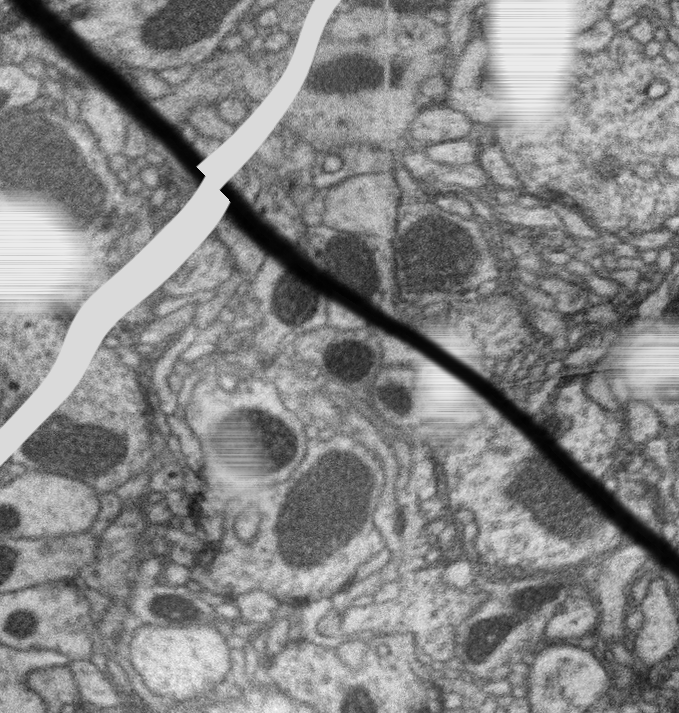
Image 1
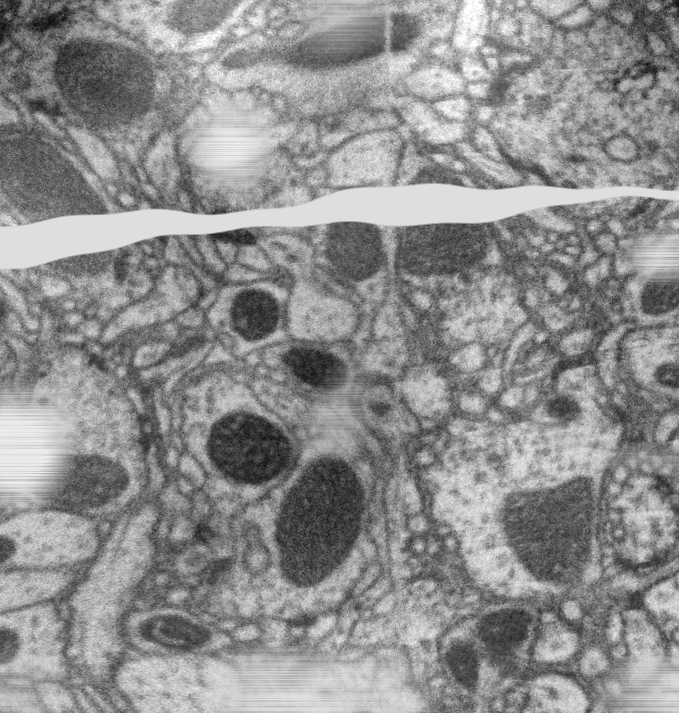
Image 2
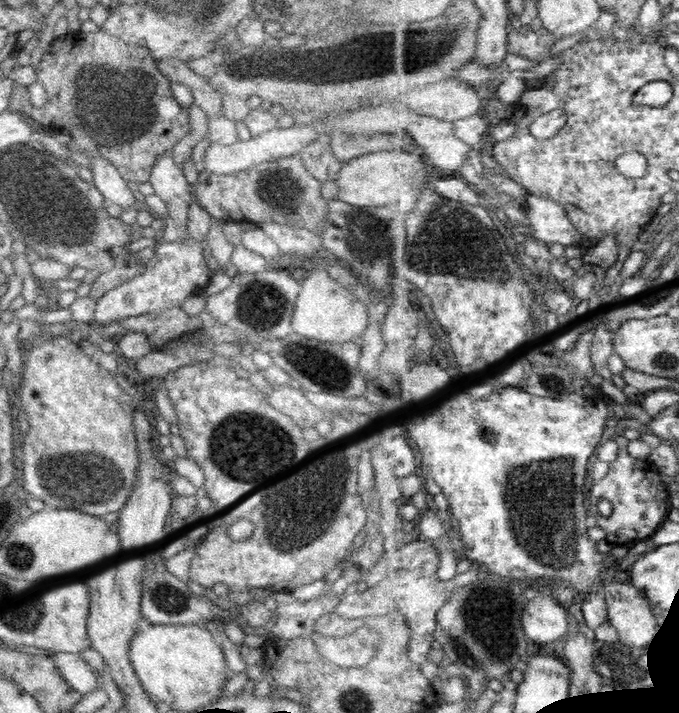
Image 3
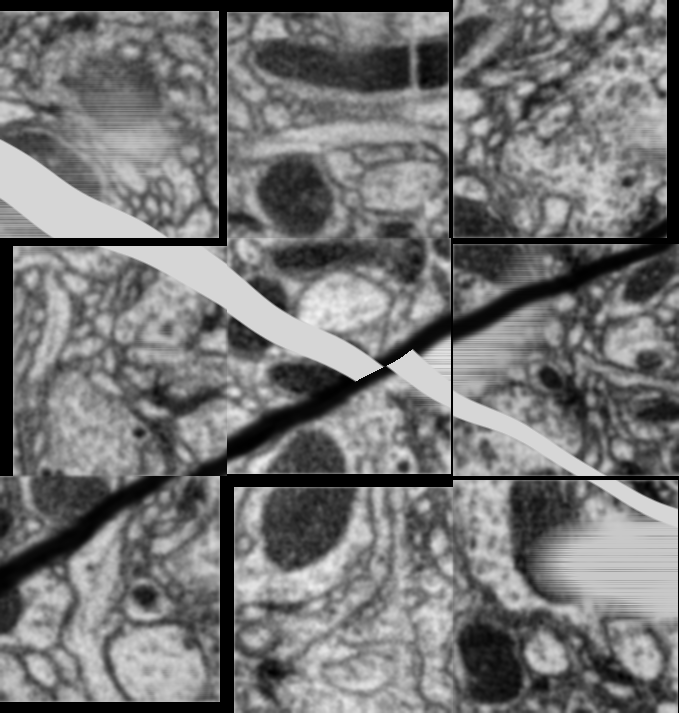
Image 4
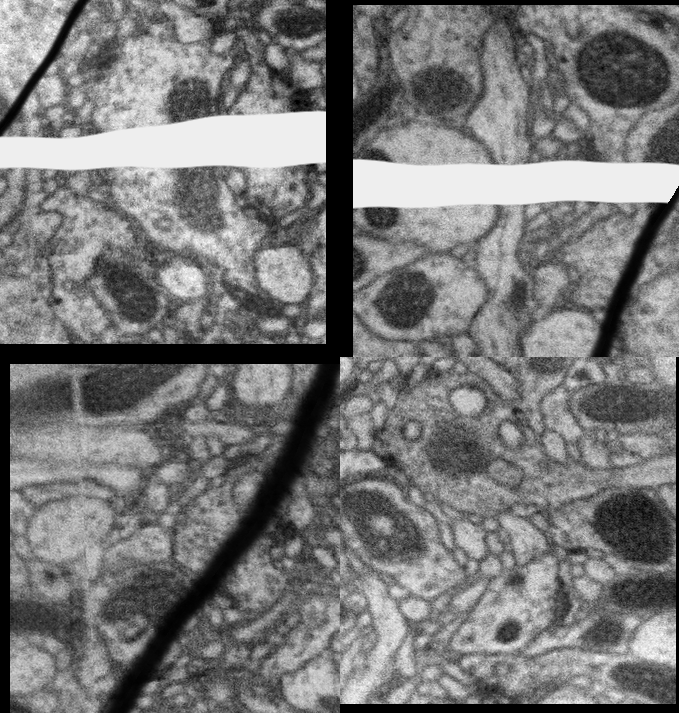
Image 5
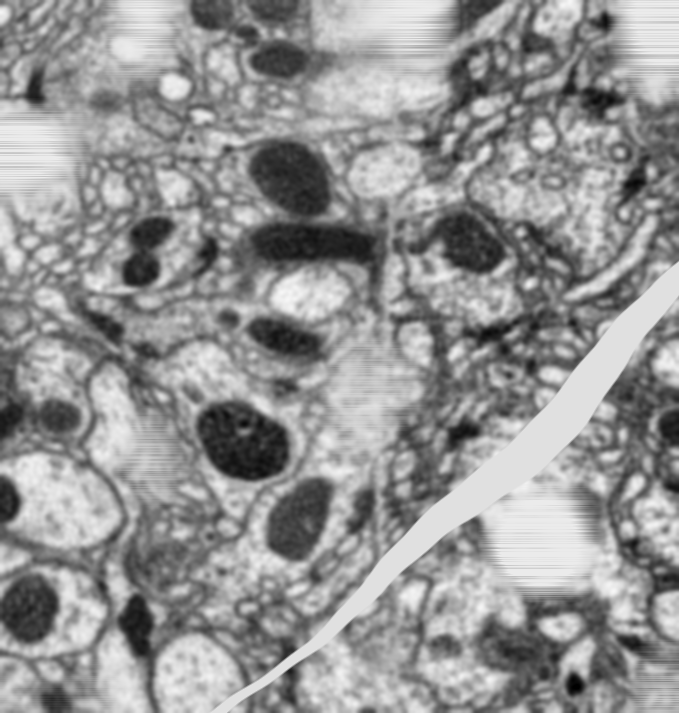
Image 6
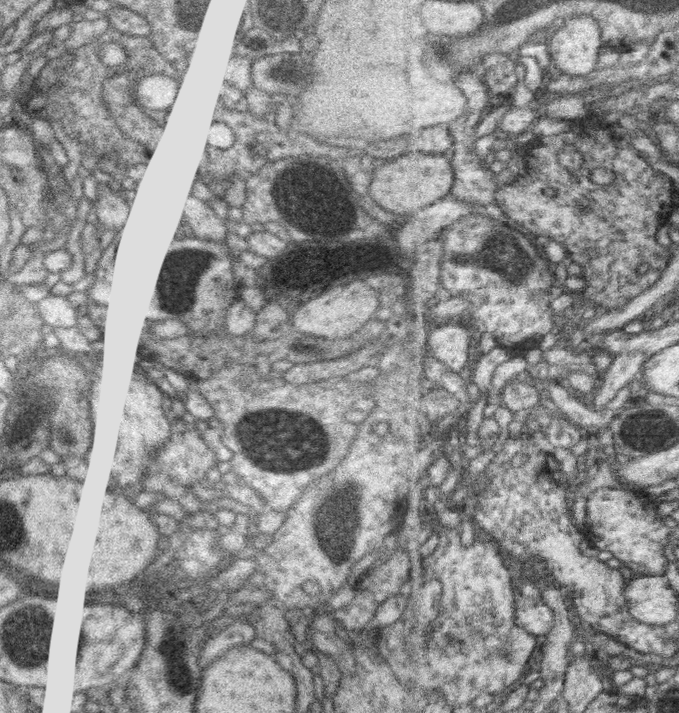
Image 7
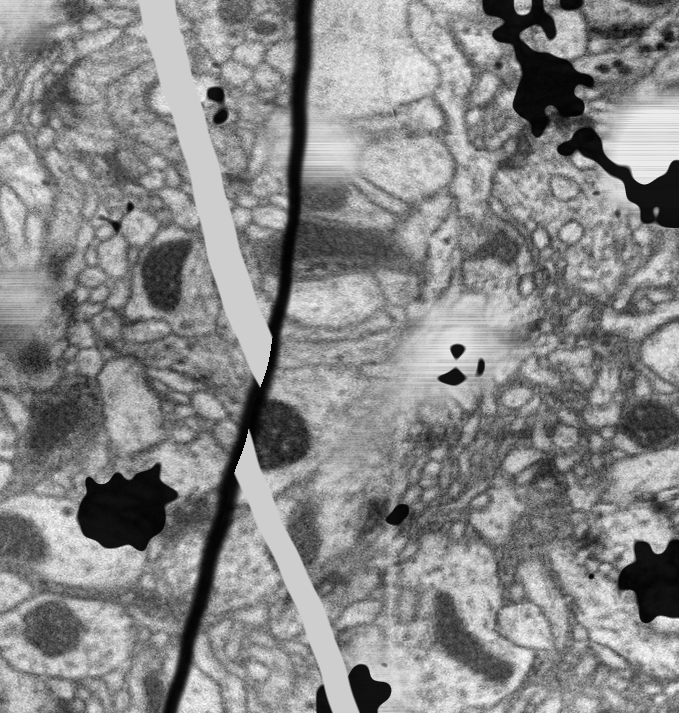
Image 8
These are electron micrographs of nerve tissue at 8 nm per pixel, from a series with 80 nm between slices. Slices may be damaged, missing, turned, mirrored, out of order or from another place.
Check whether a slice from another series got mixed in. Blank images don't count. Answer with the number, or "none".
none

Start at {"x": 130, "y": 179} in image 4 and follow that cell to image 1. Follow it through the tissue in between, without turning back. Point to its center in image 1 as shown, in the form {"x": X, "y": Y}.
{"x": 98, "y": 111}

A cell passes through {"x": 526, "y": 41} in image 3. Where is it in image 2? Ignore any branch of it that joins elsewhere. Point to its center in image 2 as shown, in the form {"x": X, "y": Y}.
{"x": 578, "y": 76}

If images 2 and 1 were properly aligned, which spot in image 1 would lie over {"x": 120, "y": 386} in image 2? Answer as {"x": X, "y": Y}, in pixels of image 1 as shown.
{"x": 123, "y": 359}

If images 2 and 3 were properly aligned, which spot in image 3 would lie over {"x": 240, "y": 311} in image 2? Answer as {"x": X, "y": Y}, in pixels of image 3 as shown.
{"x": 248, "y": 303}

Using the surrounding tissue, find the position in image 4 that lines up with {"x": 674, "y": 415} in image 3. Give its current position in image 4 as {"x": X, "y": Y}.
{"x": 652, "y": 415}

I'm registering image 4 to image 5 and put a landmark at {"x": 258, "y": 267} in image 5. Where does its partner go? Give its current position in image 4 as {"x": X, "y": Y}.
{"x": 615, "y": 638}

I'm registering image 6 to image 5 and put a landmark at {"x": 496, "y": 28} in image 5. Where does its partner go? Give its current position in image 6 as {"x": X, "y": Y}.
{"x": 109, "y": 370}

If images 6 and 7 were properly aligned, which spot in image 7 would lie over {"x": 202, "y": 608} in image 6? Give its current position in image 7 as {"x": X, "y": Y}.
{"x": 246, "y": 617}

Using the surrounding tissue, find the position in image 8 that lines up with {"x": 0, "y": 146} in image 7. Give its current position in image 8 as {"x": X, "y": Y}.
{"x": 8, "y": 159}

